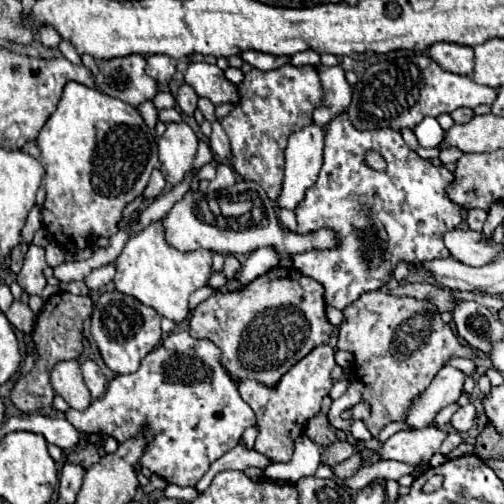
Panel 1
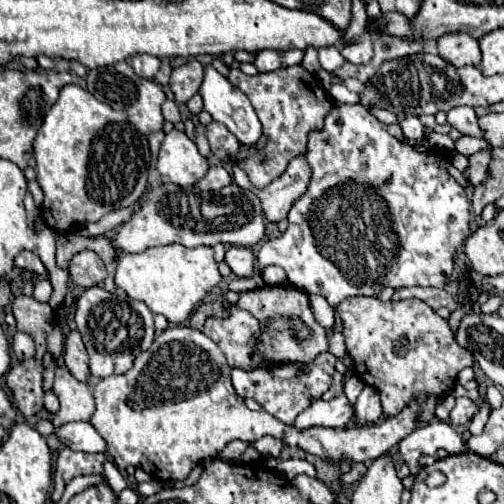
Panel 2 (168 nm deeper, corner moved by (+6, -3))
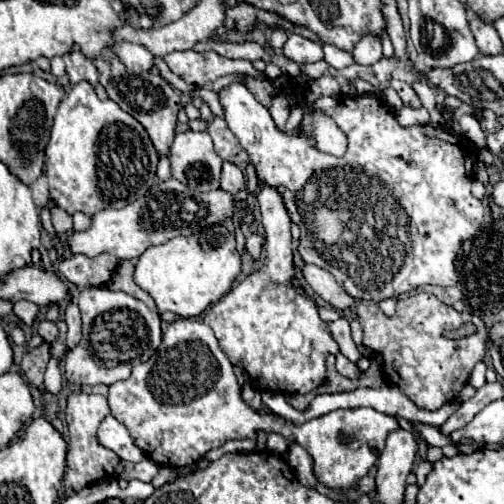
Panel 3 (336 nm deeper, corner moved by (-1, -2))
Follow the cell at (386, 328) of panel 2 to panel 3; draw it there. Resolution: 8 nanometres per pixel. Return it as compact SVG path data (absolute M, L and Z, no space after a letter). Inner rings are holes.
M421 292L421 294L411 294L403 300L399 300L395 316L385 316L383 310L379 308L379 304L375 304L375 302L357 302L355 318L359 320L359 324L363 328L363 346L371 348L373 352L381 354L381 358L383 358L385 380L395 384L415 406L419 406L423 410L433 412L433 410L439 410L443 404L455 400L457 394L461 392L461 388L467 384L467 378L469 378L473 366L485 358L487 328L485 328L483 320L477 318L477 324L475 324L473 314L457 312L451 306L445 306L443 302L439 302L433 294ZM467 322L473 322L477 326L477 332L467 338L453 338L453 332Z

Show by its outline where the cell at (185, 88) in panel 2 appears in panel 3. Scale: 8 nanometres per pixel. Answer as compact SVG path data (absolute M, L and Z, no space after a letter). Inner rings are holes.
M185 50L185 52L175 52L165 56L167 66L171 68L173 74L183 78L189 84L195 86L209 86L221 76L227 74L255 74L263 76L263 72L257 72L249 60L229 60L219 56L217 52L195 52L195 50Z

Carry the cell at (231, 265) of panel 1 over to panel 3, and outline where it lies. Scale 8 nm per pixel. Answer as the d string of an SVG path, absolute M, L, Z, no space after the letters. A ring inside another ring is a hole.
M251 234L247 238L247 252L249 252L251 260L259 260L261 250L263 250L263 242L265 242L265 238L263 236L257 236L257 234Z

